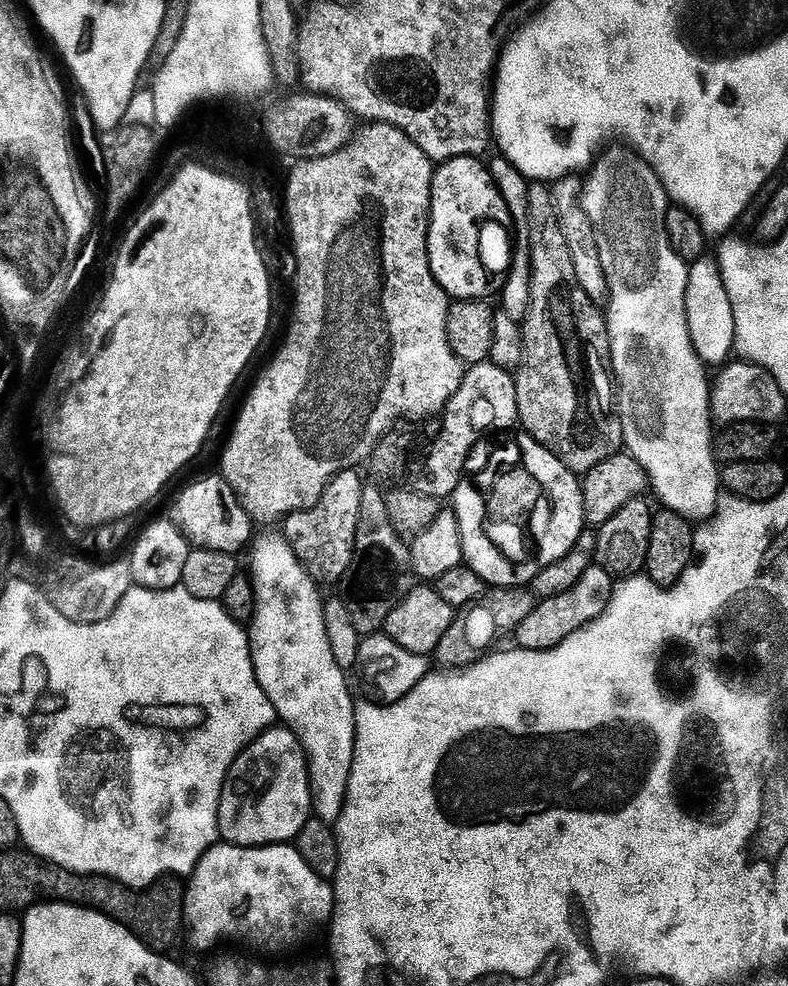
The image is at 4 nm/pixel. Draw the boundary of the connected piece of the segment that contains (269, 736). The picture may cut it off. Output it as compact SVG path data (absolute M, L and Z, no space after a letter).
M283 726L264 732L232 763L220 799L220 836L239 848L295 841L312 811L312 777L300 739Z

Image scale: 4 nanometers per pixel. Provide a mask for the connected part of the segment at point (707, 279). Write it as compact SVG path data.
M705 254L689 265L686 310L687 324L690 326L691 344L703 363L712 368L726 364L735 351L736 327L734 310L730 305L729 294L722 282L719 261Z

